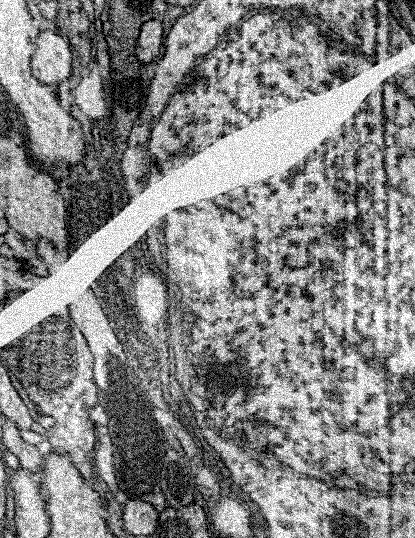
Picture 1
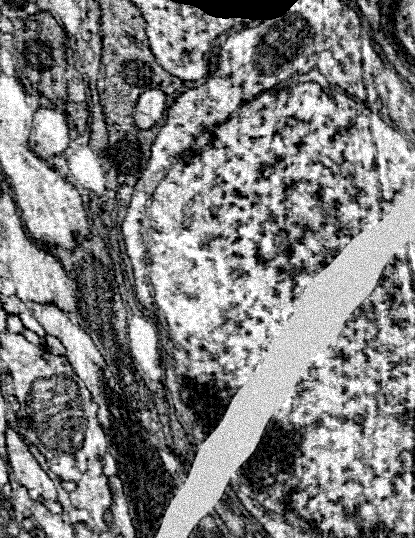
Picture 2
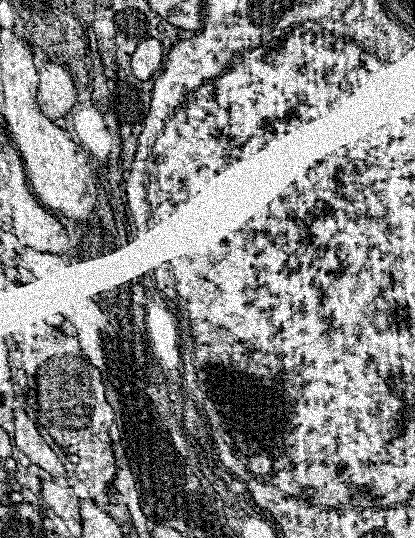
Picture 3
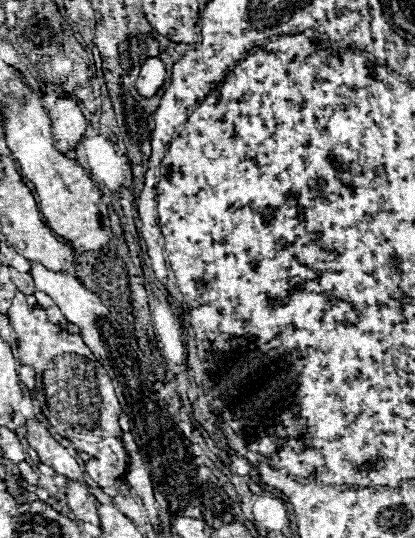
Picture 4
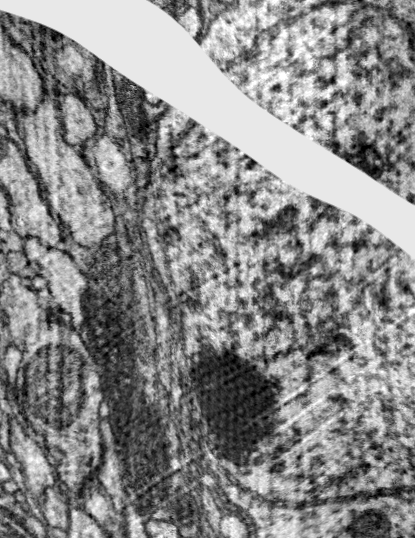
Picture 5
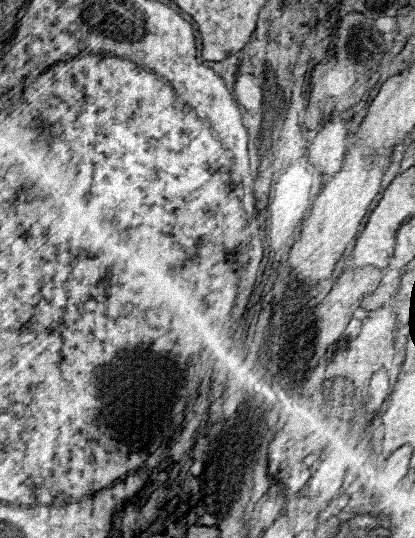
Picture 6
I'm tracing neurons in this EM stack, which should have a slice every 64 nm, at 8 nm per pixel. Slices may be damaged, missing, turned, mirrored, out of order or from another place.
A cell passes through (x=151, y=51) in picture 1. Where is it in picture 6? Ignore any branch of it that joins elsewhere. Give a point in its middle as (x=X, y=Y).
(x=249, y=93)

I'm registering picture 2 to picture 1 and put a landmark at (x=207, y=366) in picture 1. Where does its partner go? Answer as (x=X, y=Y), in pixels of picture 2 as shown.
(x=207, y=406)

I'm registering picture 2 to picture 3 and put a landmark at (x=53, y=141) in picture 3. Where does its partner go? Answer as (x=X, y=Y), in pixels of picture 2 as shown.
(x=45, y=184)

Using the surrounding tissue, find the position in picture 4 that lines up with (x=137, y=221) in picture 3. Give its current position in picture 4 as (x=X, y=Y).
(x=149, y=238)

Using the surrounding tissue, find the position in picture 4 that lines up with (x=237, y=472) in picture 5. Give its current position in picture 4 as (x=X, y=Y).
(x=268, y=452)

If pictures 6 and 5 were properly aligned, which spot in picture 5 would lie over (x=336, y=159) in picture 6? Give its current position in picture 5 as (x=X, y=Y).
(x=71, y=133)

